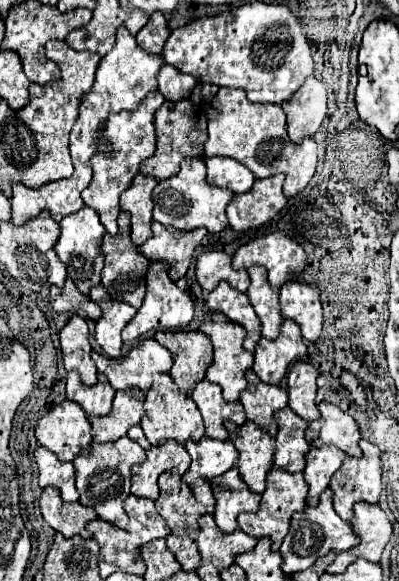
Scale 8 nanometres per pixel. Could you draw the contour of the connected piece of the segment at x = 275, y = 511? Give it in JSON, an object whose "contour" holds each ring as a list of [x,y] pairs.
{"contour":[[[273,468],[267,474],[267,488],[261,496],[259,510],[253,514],[239,516],[239,528],[253,538],[263,538],[263,536],[271,538],[271,548],[279,550],[283,538],[287,536],[293,512],[301,512],[305,508],[305,496],[307,496],[307,482],[303,480],[303,474],[289,474],[279,468]]]}

